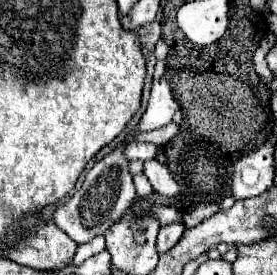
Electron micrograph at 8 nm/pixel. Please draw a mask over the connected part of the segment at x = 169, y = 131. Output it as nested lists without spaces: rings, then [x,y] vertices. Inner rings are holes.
[[[168,123],[160,129],[154,129],[154,131],[148,131],[148,133],[140,133],[134,141],[148,141],[148,143],[154,143],[158,147],[166,145],[174,135],[178,133],[178,125],[176,123]]]

